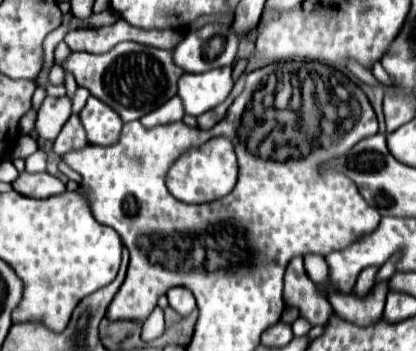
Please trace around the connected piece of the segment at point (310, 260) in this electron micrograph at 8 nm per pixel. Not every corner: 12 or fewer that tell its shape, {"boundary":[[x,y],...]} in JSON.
{"boundary":[[305,255],[313,283],[329,279],[329,265],[321,255]]}

